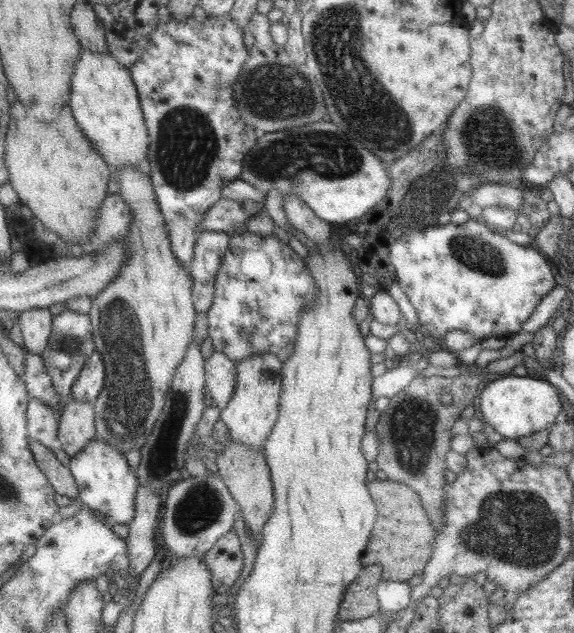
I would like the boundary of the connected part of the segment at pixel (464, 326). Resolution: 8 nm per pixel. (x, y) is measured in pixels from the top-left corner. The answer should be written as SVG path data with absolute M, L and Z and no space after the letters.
M468 220L464 224L444 224L444 226L430 226L424 230L410 230L408 234L402 234L394 243L389 243L389 260L392 267L395 269L396 282L402 292L407 296L411 306L415 310L420 328L424 330L429 338L435 337L443 339L446 332L450 330L462 330L468 332L473 338L478 340L487 339L489 337L502 338L514 335L521 330L523 322L534 312L534 308L543 296L546 296L557 284L554 283L554 276L550 272L550 266L546 262L546 257L540 252L537 252L530 245L519 246L514 242L505 238L500 231L489 228L485 224L480 224L480 220Z

